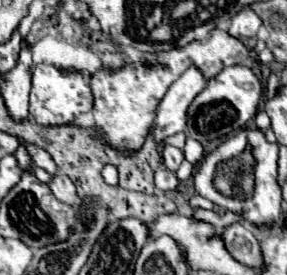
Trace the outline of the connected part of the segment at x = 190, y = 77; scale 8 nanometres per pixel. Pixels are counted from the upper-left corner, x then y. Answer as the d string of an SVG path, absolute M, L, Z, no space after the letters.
M188 67L168 89L156 111L154 137L162 143L164 137L176 135L186 129L186 111L194 97L206 87L208 79L198 67Z

